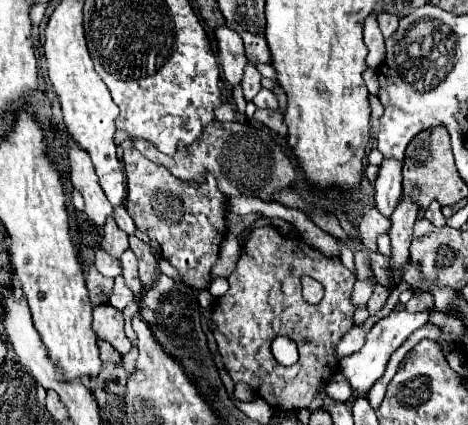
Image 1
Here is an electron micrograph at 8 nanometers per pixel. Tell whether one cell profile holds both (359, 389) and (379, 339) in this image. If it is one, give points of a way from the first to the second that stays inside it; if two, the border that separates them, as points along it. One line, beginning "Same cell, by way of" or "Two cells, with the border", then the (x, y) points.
Same cell, by way of (361, 380)

